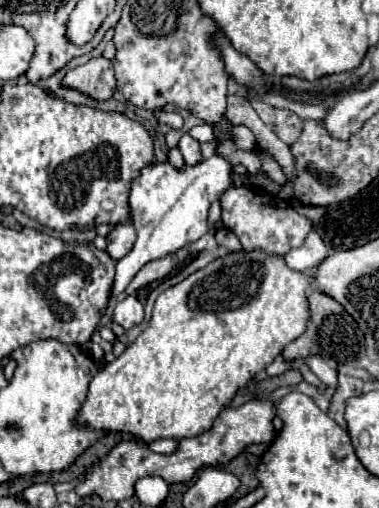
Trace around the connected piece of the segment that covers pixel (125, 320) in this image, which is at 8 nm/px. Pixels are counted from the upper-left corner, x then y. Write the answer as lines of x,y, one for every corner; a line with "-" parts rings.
129,295
125,300
121,300
121,302
115,306
115,312
113,312
113,322
121,324
125,330
137,326
139,322
142,322
143,318
144,306
140,300
133,295

